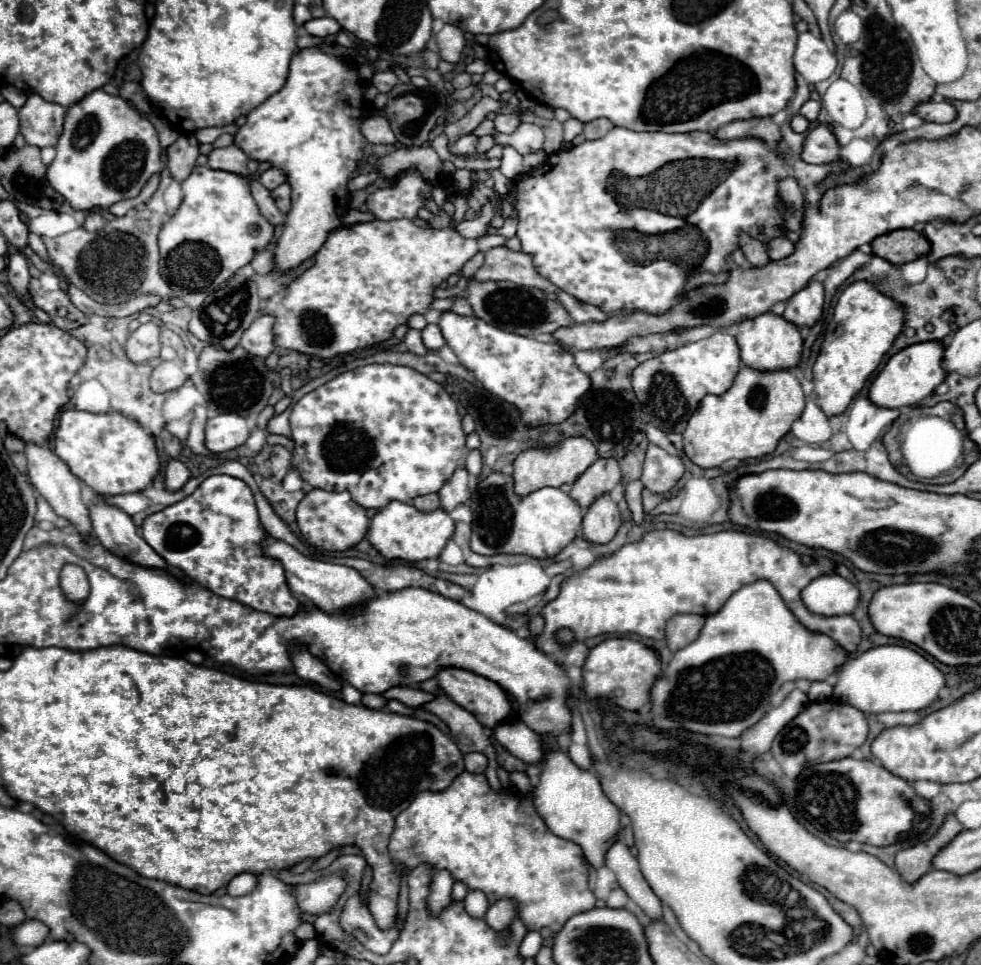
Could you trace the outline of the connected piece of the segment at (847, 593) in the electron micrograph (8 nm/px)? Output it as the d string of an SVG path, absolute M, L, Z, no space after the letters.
M822 575L802 591L804 605L818 615L854 613L860 589L840 575Z

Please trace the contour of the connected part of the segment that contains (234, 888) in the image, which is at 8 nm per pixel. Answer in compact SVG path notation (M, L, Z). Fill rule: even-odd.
M242 873L242 875L234 877L234 879L228 883L226 893L232 895L232 897L236 897L236 895L246 895L246 893L250 893L254 887L256 887L256 877L250 875L250 873Z

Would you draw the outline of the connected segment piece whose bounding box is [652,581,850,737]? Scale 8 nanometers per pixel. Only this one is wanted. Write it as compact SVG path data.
M756 581L756 583L750 583L742 589L738 589L728 601L726 605L714 613L714 615L708 615L706 617L706 625L704 629L700 631L700 637L690 643L688 647L676 651L674 659L670 661L666 673L662 679L658 679L658 683L654 683L652 687L652 715L654 715L654 725L656 729L666 729L666 731L672 731L672 729L688 729L688 731L694 731L694 733L704 733L704 735L722 735L722 737L740 737L746 729L754 727L770 709L770 697L788 681L798 681L798 679L810 679L810 681L824 681L826 677L830 677L832 673L836 673L848 659L848 651L838 645L834 639L830 639L828 635L822 635L822 633L816 633L816 631L810 631L806 629L796 617L792 617L792 611L786 607L786 603L782 601L782 597L778 595L778 591L768 583L768 581Z

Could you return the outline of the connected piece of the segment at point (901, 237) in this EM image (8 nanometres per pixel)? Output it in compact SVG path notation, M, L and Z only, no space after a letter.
M898 229L874 239L872 251L892 265L904 265L928 255L930 241L924 237L924 233L918 233L914 229Z

